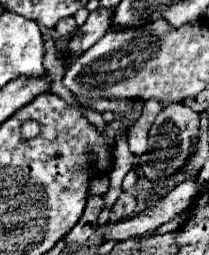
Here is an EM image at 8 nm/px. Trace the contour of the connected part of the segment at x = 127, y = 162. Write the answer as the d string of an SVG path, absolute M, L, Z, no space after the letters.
M119 134L119 142L115 146L115 162L113 162L113 169L108 175L110 186L105 195L105 206L99 215L98 225L108 222L110 210L122 193L123 178L129 172L129 168L133 168L133 164L135 164L135 156L131 154L131 150L127 146L127 134Z

